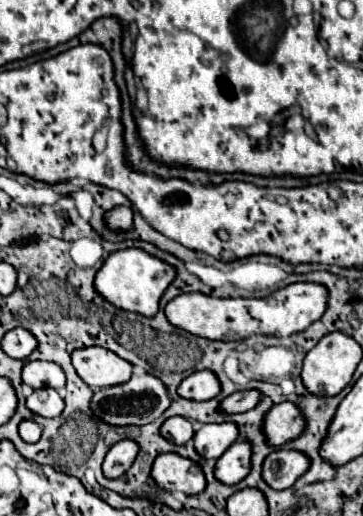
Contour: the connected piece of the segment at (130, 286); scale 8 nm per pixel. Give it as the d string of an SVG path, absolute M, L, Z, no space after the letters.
M129 247L123 251L115 251L105 259L103 267L95 275L95 287L115 307L125 309L125 311L135 311L145 317L153 317L159 311L159 301L165 289L175 281L175 277L177 277L177 269L169 265L167 261L143 249Z

